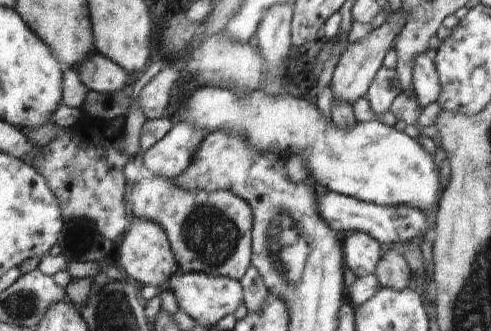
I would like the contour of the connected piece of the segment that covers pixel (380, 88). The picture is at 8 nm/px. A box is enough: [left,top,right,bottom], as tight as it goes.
[364,65,402,116]

